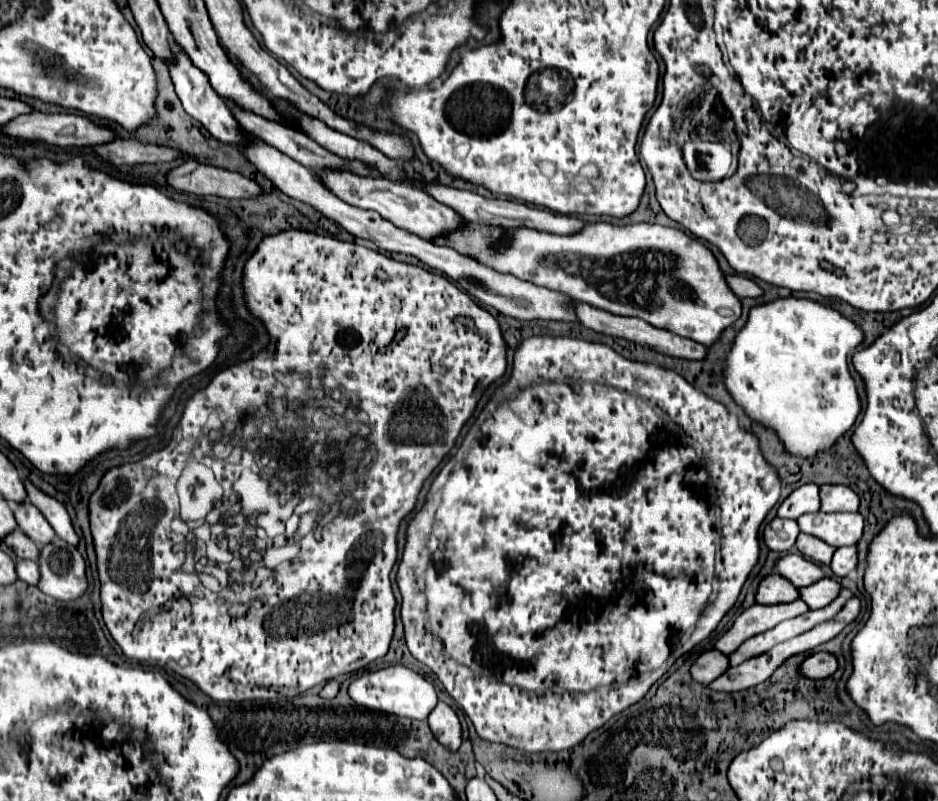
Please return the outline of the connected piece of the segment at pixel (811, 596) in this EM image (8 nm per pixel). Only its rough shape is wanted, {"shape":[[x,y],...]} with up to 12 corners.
{"shape":[[833,578],[801,588],[811,610],[833,602],[841,590]]}

